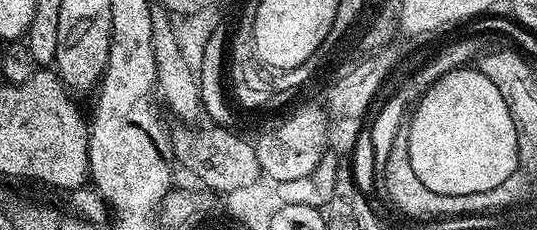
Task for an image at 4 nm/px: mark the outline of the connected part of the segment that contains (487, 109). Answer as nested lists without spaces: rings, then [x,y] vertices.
[[[476,67],[453,69],[430,86],[426,93],[419,98],[409,114],[408,128],[405,130],[404,139],[408,143],[408,156],[412,161],[412,168],[416,173],[417,179],[420,179],[420,182],[424,183],[424,186],[428,187],[429,191],[439,192],[440,195],[462,195],[462,185],[478,185],[478,179],[508,179],[509,176],[519,172],[520,169],[516,123],[508,111],[508,103],[504,103],[504,95],[500,95],[500,91],[496,91],[496,83],[492,83],[492,79],[488,79],[488,75],[484,75]]]

